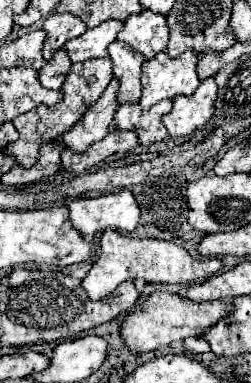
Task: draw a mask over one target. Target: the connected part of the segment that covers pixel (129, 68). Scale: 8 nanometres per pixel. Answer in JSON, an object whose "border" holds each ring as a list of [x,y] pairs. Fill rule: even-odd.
{"border":[[[113,42],[109,44],[109,56],[113,60],[113,70],[115,78],[119,80],[119,92],[117,92],[117,102],[127,104],[127,102],[137,102],[141,96],[141,64],[143,56],[129,48],[123,42]]]}

